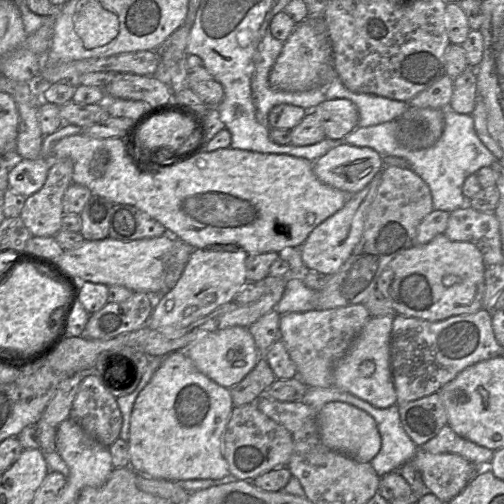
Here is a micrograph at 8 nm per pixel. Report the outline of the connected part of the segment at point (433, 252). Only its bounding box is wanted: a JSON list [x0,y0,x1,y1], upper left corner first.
[376,234,484,321]

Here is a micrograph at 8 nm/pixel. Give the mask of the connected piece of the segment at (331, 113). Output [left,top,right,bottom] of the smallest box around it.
[314,99,358,140]

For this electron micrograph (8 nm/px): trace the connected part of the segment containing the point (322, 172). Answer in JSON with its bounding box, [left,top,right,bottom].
[313,143,384,195]

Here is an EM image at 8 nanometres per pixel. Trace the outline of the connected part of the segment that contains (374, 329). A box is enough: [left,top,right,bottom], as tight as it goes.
[333,316,396,408]

